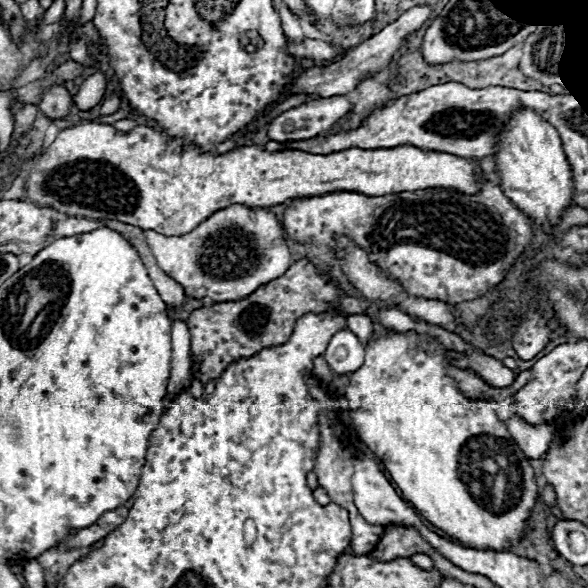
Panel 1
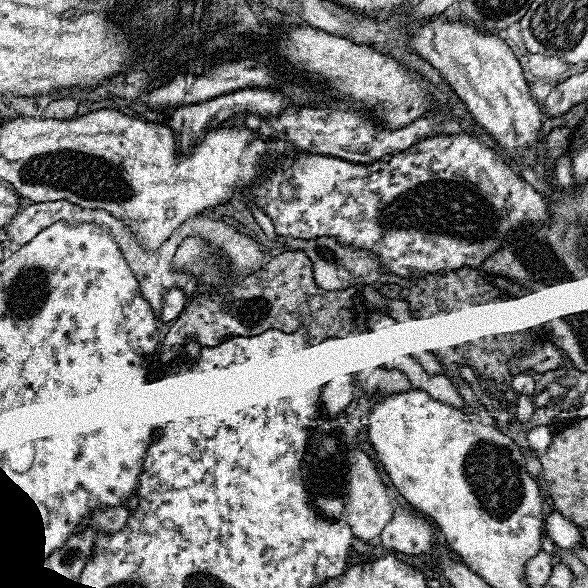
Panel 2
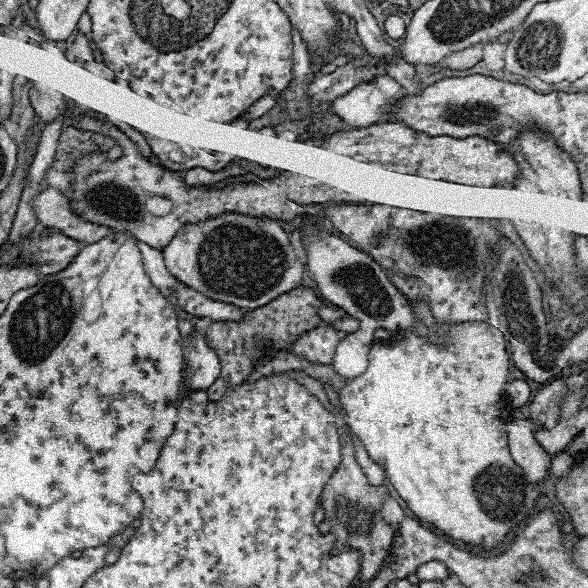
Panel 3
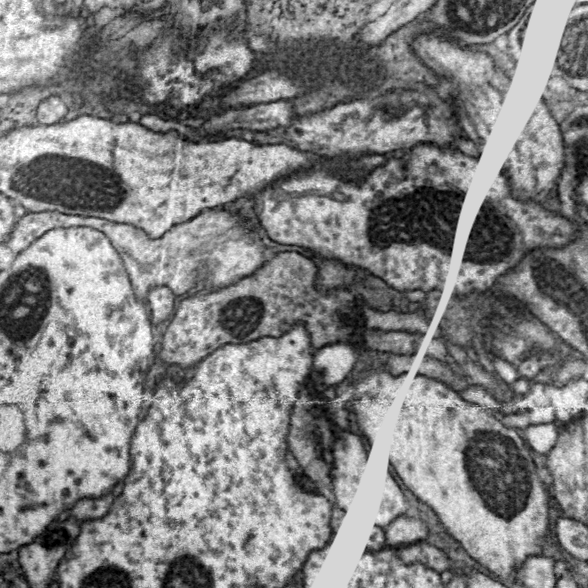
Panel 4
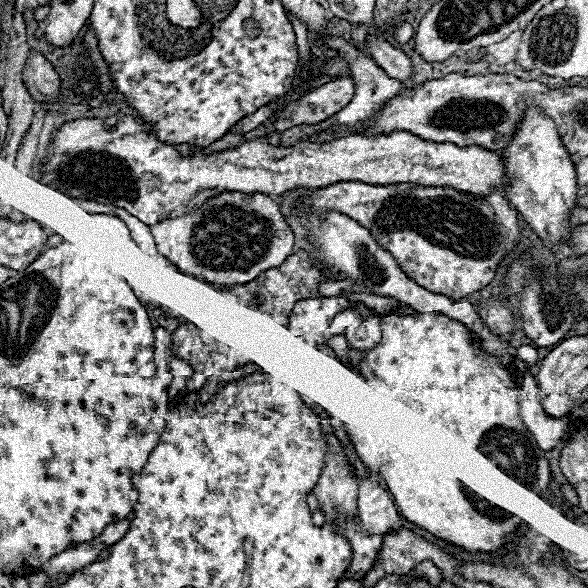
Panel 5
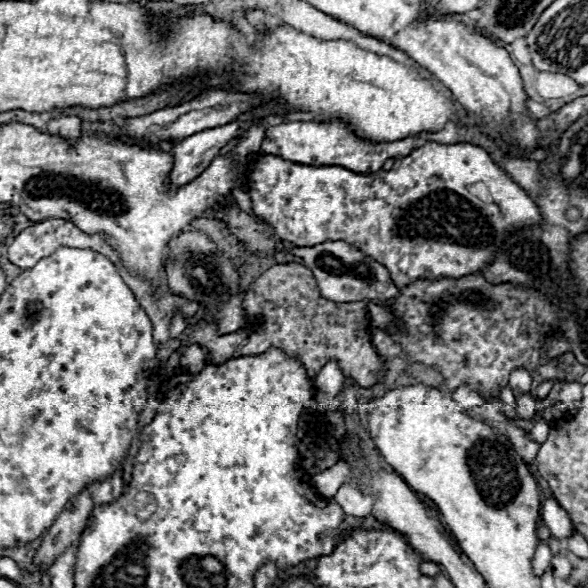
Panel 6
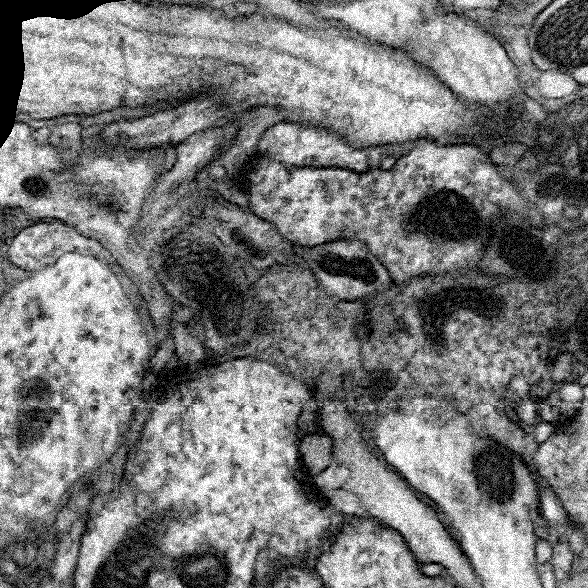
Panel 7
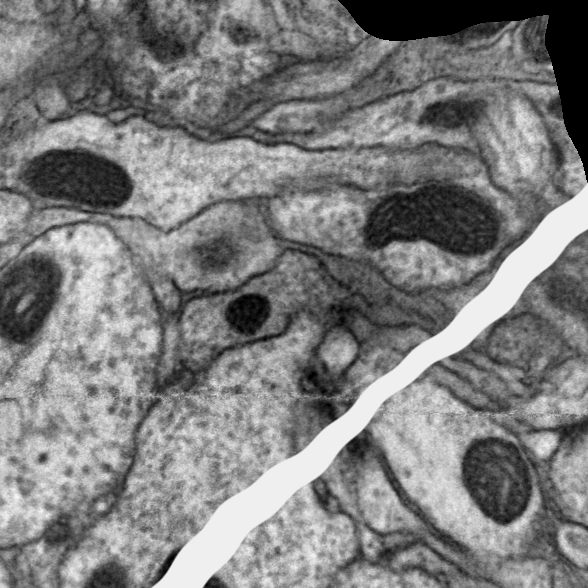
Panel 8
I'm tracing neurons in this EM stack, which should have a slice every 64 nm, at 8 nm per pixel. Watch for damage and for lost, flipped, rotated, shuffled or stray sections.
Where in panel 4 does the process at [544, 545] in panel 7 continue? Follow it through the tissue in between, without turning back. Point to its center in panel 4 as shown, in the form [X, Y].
[539, 575]

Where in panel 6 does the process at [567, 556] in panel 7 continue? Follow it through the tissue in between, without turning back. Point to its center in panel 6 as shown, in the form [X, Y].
[561, 565]

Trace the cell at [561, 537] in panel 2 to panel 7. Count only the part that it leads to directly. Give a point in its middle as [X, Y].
[551, 505]

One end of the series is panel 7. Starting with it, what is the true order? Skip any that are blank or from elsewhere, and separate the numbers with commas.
7, 6, 2, 4, 8, 1, 5, 3

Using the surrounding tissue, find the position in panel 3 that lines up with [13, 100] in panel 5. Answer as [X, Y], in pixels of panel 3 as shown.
[22, 126]

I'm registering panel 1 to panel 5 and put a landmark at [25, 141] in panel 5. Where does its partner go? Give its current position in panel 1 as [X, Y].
[27, 150]

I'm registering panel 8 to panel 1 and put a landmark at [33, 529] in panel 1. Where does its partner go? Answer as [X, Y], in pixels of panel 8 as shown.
[23, 519]

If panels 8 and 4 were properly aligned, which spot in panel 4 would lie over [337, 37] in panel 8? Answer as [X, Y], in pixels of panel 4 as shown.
[321, 31]

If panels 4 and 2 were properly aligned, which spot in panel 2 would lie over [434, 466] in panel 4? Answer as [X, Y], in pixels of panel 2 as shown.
[430, 478]

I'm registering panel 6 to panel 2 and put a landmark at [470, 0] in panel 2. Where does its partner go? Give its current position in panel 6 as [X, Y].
[473, 12]

